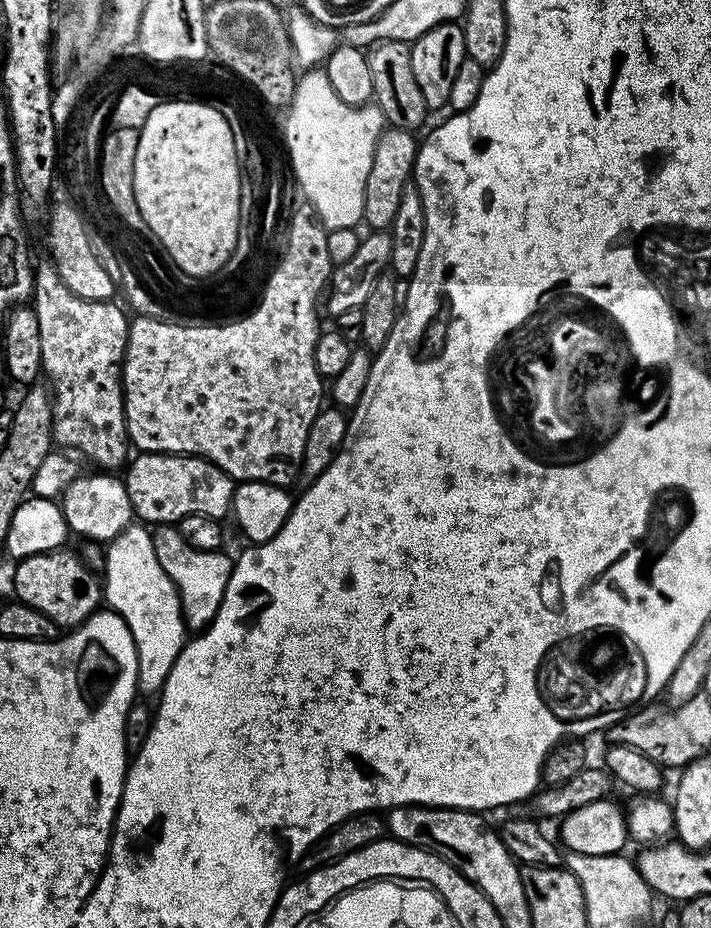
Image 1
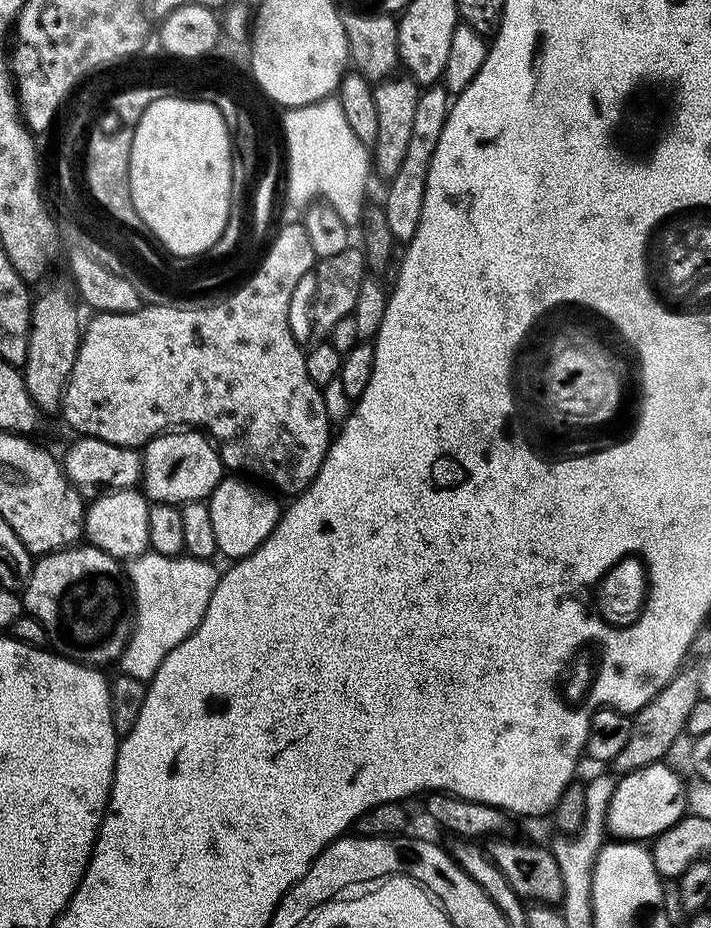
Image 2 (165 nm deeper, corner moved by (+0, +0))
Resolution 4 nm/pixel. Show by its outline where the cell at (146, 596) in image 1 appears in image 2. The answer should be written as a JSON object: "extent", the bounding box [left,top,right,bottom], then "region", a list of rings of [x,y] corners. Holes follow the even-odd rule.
{"extent":[118,550,221,681],"region":[[[151,550],[127,561],[126,575],[134,605],[134,623],[132,637],[118,661],[123,675],[151,681],[166,656],[194,634],[196,627],[204,621],[206,606],[210,606],[210,598],[220,581],[221,573],[216,572],[214,565],[187,554],[167,556]]]}

